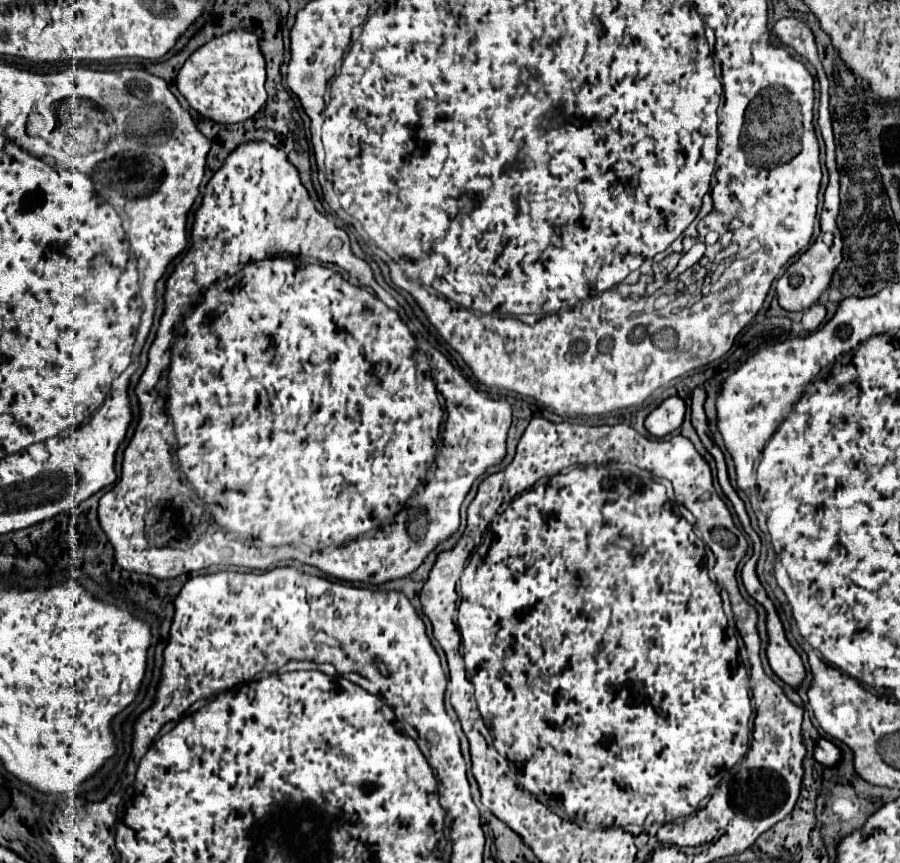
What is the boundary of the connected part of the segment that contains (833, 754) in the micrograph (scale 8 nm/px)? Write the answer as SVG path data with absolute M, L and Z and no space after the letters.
M818 738L814 744L814 760L824 766L836 766L840 760L840 750L826 738Z

